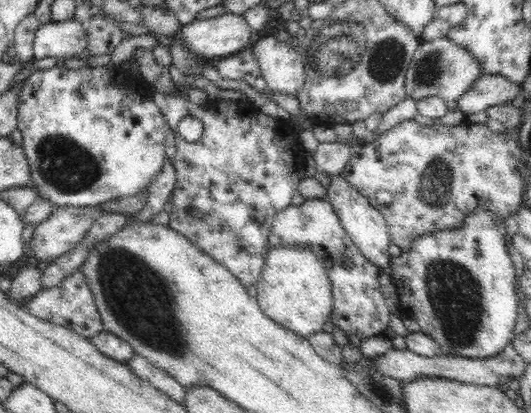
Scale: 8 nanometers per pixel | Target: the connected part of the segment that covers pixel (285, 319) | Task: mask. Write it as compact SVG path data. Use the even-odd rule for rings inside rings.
M270 246L256 289L255 298L263 313L285 329L307 338L328 328L333 303L332 285L322 261L308 247Z

